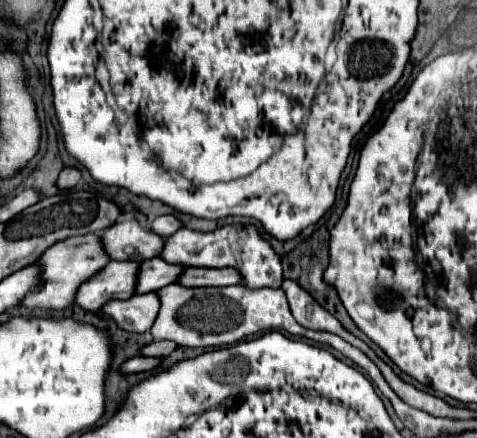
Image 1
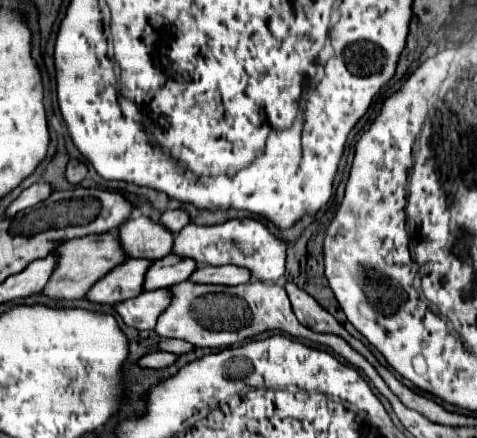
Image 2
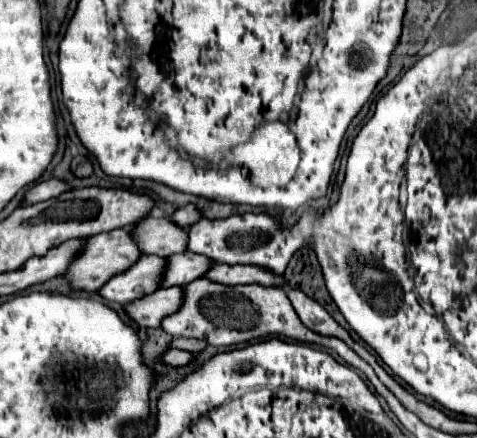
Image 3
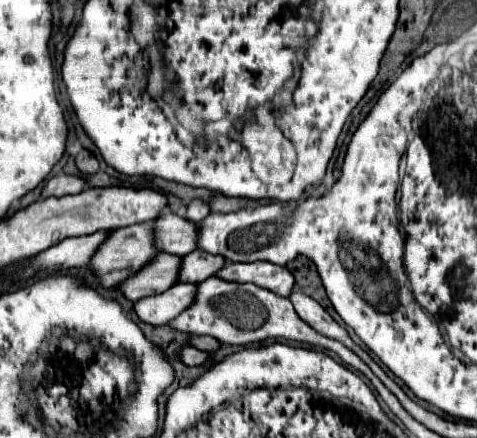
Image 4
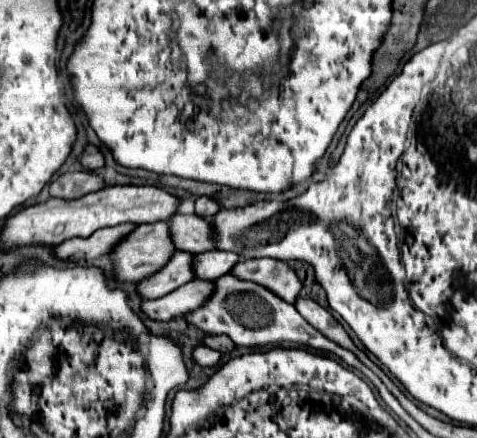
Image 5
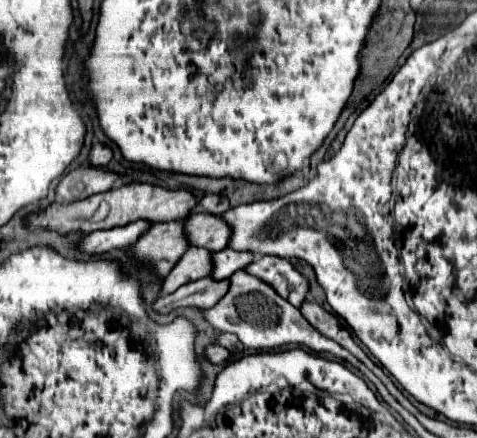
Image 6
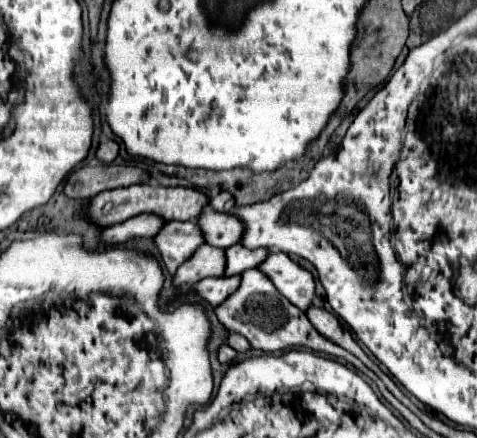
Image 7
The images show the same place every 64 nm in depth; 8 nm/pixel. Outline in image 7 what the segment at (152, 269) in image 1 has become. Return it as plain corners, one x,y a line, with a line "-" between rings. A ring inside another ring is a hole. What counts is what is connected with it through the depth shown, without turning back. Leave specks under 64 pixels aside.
234,244
232,248
226,250
226,256
228,256
228,276
232,274
242,274
244,270
250,270
250,268
258,268
270,254
272,250
268,248
258,248
258,250
250,250
242,244

